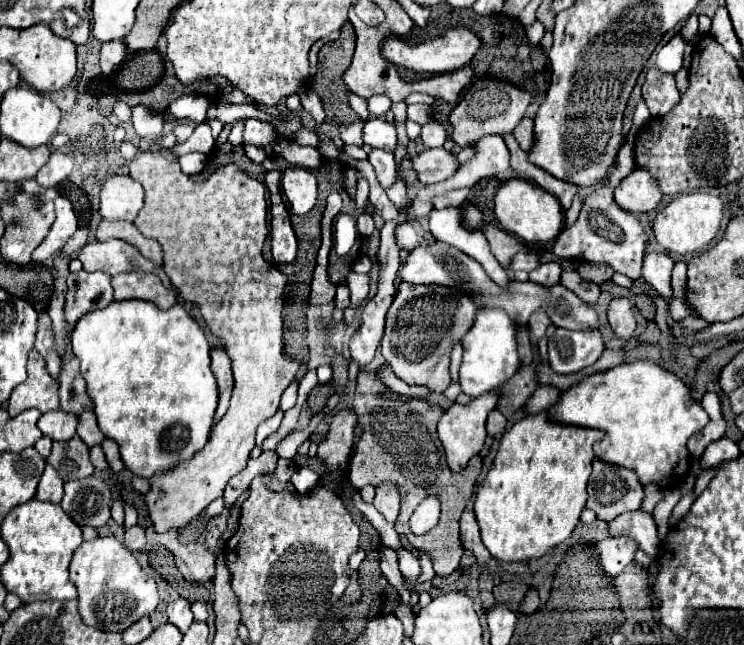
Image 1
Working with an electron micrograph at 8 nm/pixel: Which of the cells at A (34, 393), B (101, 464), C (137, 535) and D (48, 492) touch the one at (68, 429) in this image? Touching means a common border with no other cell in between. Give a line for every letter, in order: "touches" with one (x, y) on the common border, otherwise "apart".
A: touches (50, 410)
B: apart
C: apart
D: apart

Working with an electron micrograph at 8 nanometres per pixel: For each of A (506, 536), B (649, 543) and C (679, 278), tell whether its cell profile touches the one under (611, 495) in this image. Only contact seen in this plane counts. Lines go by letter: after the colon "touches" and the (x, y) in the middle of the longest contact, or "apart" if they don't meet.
A: touches (587, 482)
B: touches (623, 513)
C: apart

